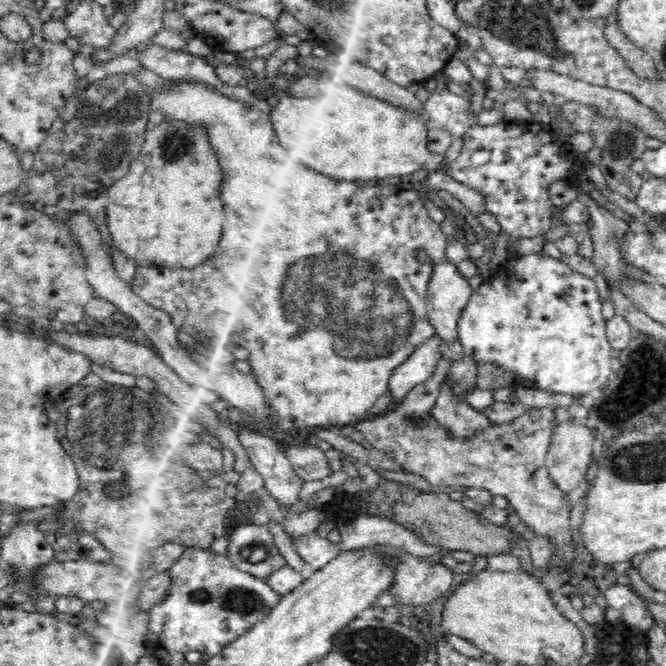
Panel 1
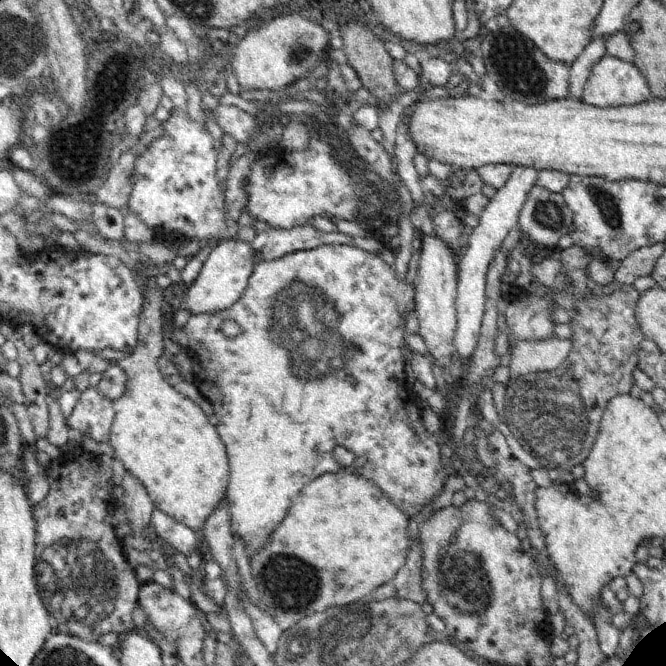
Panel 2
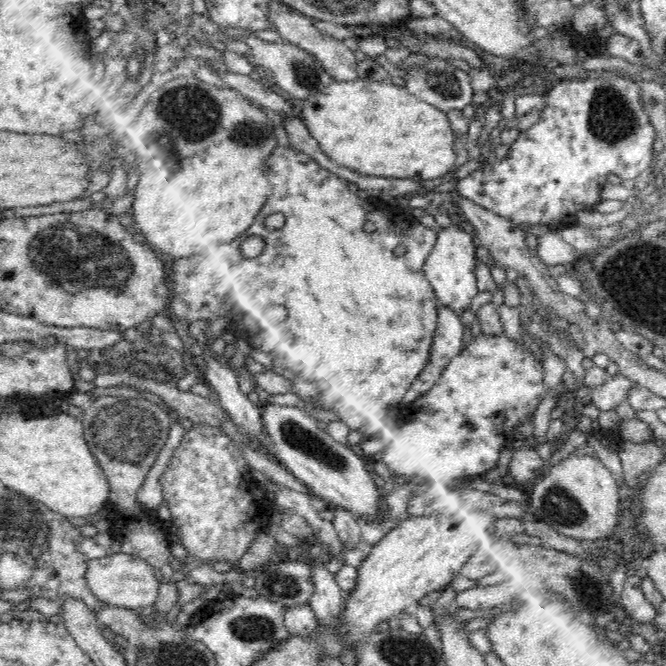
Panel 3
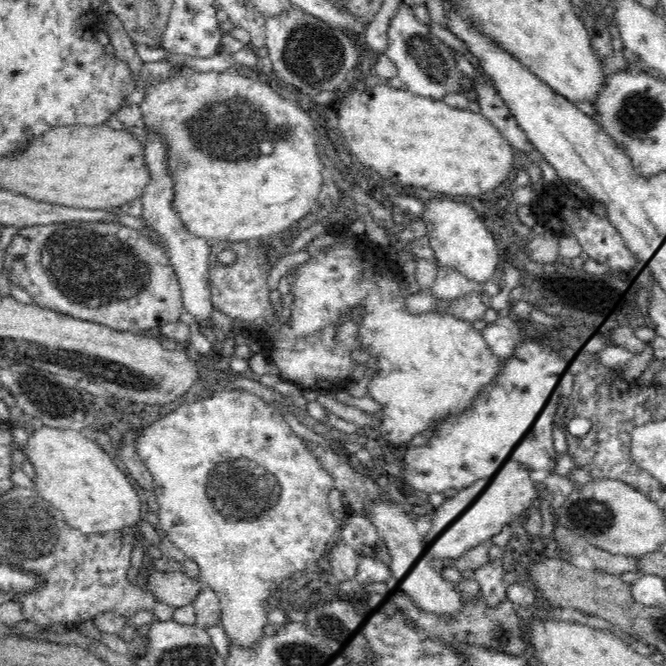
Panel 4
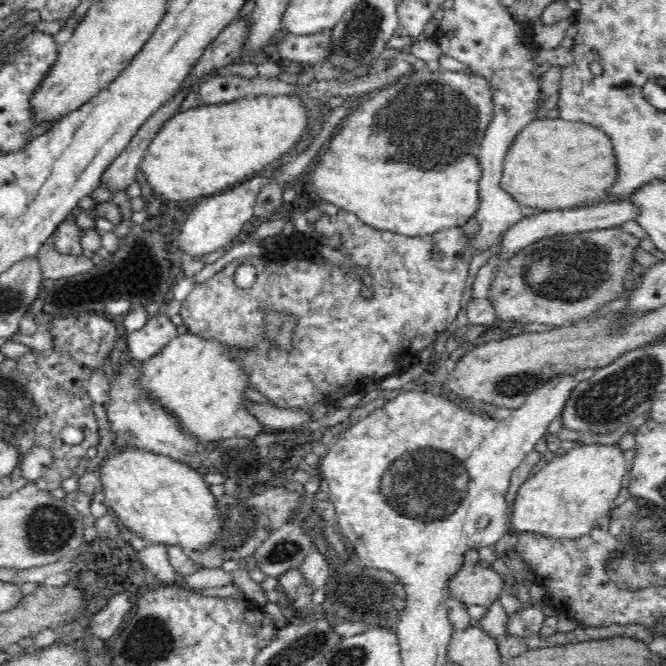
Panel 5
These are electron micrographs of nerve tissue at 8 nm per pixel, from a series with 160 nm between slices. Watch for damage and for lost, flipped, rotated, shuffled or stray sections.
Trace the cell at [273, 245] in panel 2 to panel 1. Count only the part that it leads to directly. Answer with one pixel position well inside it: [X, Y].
[418, 369]

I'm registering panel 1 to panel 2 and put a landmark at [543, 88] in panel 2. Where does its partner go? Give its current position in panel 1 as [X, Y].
[360, 650]

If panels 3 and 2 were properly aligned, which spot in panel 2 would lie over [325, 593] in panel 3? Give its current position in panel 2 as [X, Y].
[522, 160]

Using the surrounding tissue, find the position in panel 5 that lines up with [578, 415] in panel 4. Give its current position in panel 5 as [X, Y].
[80, 421]

